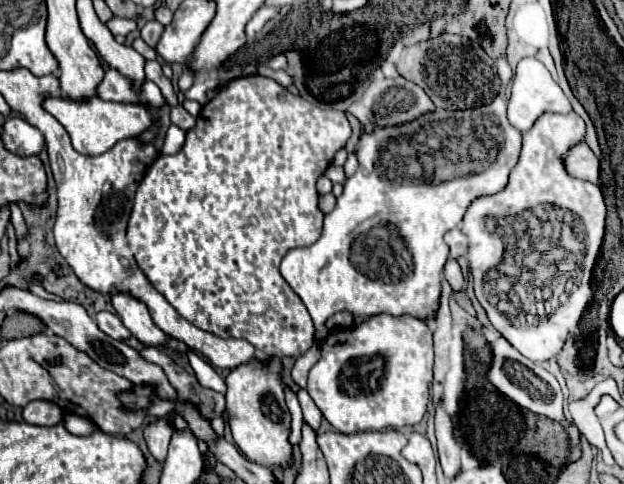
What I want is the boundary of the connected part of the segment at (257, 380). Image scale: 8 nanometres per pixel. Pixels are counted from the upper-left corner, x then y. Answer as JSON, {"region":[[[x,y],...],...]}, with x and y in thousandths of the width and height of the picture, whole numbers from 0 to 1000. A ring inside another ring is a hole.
{"region":[[[405,738],[402,746],[377,758],[361,779],[361,824],[364,824],[364,857],[367,882],[373,895],[373,911],[383,932],[421,961],[457,965],[466,948],[466,915],[463,915],[463,886],[466,886],[466,857],[457,837],[457,795],[454,795],[454,750],[444,738]]]}

